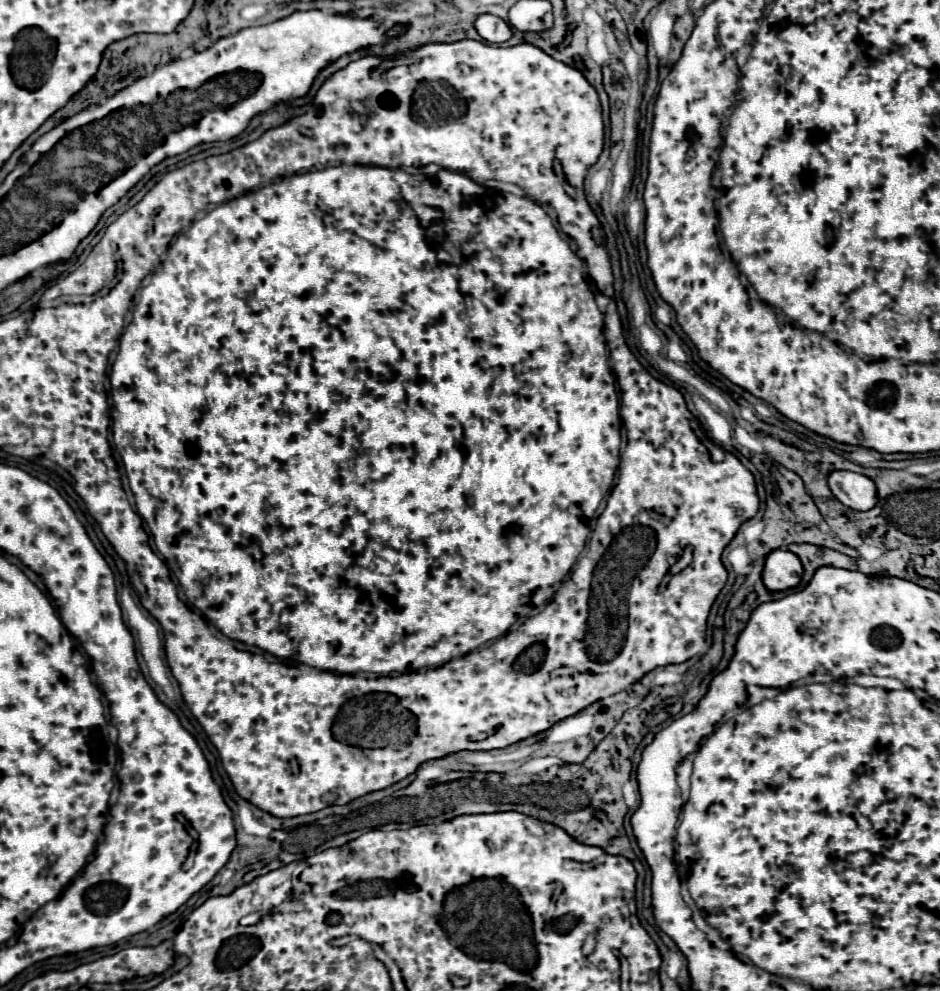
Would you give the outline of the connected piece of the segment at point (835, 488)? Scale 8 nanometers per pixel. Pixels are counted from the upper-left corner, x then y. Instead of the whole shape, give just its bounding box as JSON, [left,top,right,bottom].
[828,470,878,510]

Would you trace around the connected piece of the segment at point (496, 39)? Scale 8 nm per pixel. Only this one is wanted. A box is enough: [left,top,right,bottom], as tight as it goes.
[478,14,512,44]

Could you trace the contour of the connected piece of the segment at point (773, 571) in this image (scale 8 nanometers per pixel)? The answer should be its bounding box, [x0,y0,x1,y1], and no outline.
[762,550,804,592]

